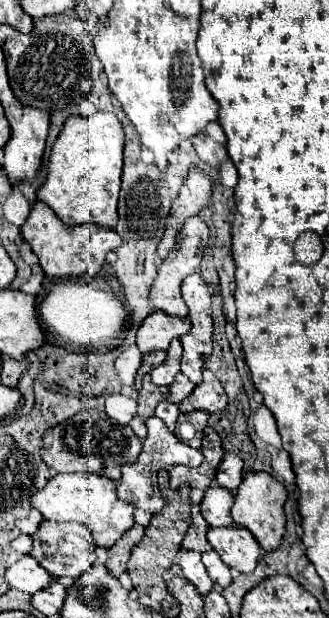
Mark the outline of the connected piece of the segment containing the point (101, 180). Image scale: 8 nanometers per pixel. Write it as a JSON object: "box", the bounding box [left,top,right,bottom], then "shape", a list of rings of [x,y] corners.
{"box":[38,112,124,228],"shape":[[[96,112],[90,118],[70,116],[52,148],[48,178],[38,190],[38,200],[48,204],[68,226],[98,224],[114,228],[118,222],[118,192],[122,182],[124,130],[110,112]]]}

